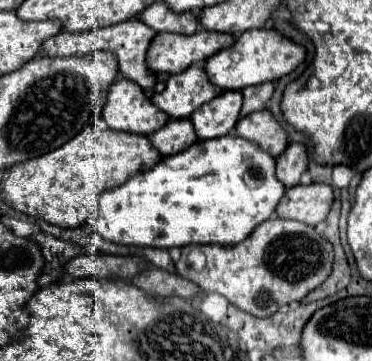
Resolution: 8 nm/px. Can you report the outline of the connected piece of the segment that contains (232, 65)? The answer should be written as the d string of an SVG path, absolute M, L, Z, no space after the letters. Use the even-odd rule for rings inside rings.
M253 29L245 31L237 41L219 51L217 55L205 61L205 73L209 81L223 91L241 91L249 85L261 85L267 81L277 81L283 75L291 73L305 59L305 49L287 41L273 29Z

